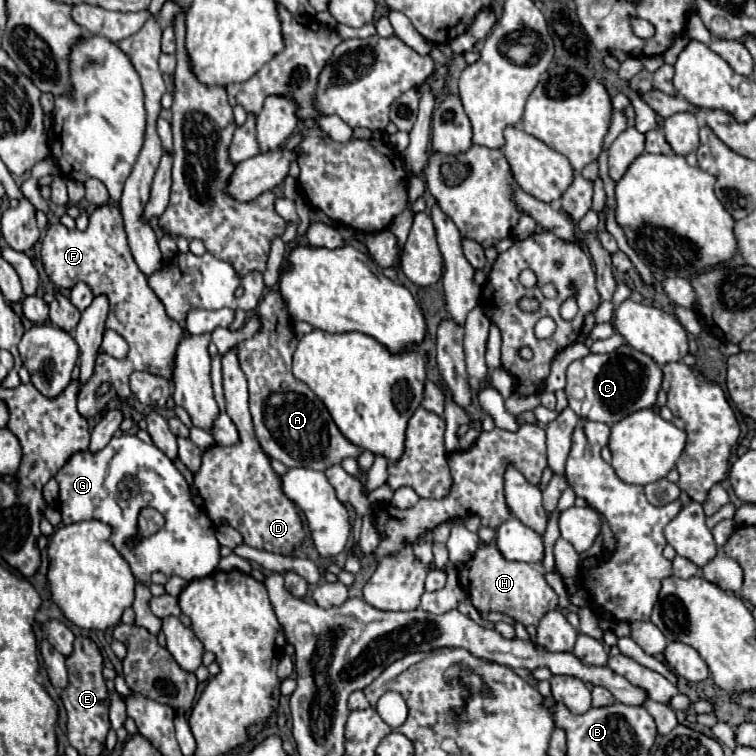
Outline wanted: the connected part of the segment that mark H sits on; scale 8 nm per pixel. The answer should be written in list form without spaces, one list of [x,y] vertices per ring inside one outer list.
[[[494,542],[480,544],[474,558],[468,562],[468,580],[468,598],[478,612],[504,612],[524,626],[538,624],[546,612],[558,606],[558,596],[544,580],[544,572],[538,566],[526,562],[504,560]]]

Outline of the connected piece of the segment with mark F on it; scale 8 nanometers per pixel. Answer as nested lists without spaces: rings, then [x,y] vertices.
[[[104,204],[96,208],[90,216],[88,230],[68,230],[62,224],[54,224],[46,230],[44,242],[42,242],[42,264],[50,280],[60,288],[68,290],[76,282],[86,282],[94,294],[108,294],[110,298],[110,314],[106,320],[106,328],[116,330],[130,346],[128,356],[122,360],[116,360],[108,354],[98,354],[94,374],[90,380],[82,386],[82,394],[78,394],[78,410],[82,416],[92,418],[98,412],[104,412],[108,402],[104,396],[98,396],[98,388],[102,382],[110,382],[118,396],[126,396],[126,378],[134,370],[144,370],[156,376],[162,376],[170,380],[170,374],[174,370],[174,354],[176,346],[182,340],[182,328],[178,322],[174,322],[166,310],[160,298],[154,294],[154,290],[148,286],[146,276],[136,266],[132,252],[128,248],[126,232],[122,214],[116,206]]]

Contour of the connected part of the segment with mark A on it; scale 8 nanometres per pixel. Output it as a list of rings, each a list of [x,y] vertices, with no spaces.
[[[268,290],[258,306],[258,314],[262,328],[250,340],[238,344],[238,358],[248,378],[250,414],[262,450],[288,468],[304,466],[326,470],[328,466],[340,464],[344,458],[358,458],[362,448],[352,444],[338,430],[322,400],[292,374],[292,354],[298,346],[298,338],[290,328],[290,314],[286,314],[286,304],[278,290]]]

